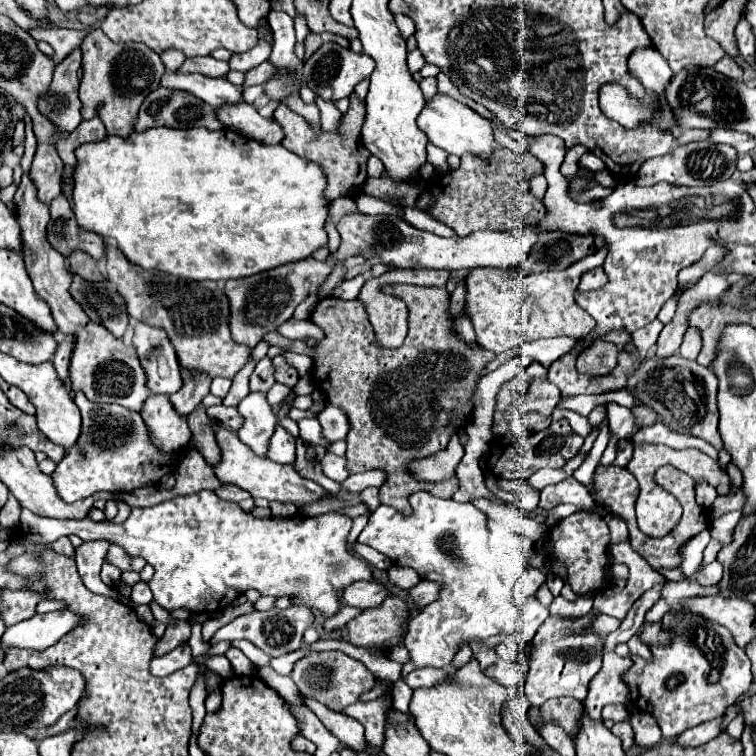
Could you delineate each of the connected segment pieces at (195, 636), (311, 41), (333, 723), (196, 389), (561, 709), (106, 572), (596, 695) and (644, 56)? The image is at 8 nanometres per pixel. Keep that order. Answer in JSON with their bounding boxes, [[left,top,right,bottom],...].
[[189,622,209,657],[303,33,350,61],[299,693,365,751],[171,367,211,413],[541,697,583,737],[101,563,121,587],[585,653,633,719],[629,43,673,93]]

